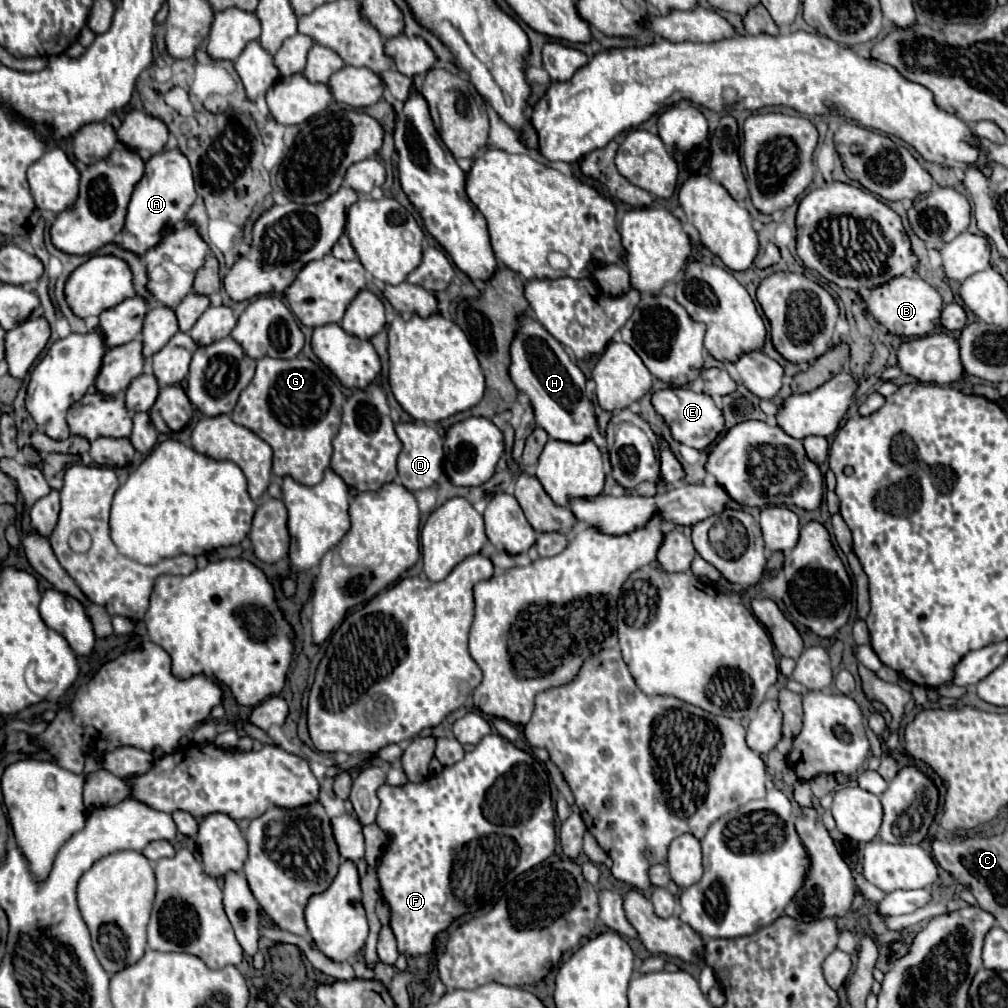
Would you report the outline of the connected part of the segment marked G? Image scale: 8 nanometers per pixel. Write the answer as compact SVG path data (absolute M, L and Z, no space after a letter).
M266 356L256 362L256 374L248 388L242 390L230 416L236 424L246 426L272 446L274 474L292 476L300 484L314 486L330 466L332 440L340 428L342 404L344 394L322 364L314 364L308 358L274 360Z

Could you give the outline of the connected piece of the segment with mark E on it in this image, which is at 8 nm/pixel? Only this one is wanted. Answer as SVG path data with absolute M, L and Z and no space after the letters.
M664 388L652 392L652 406L668 424L672 438L692 446L696 450L704 450L724 428L722 412L718 412L714 400L704 392L692 392L690 388Z

